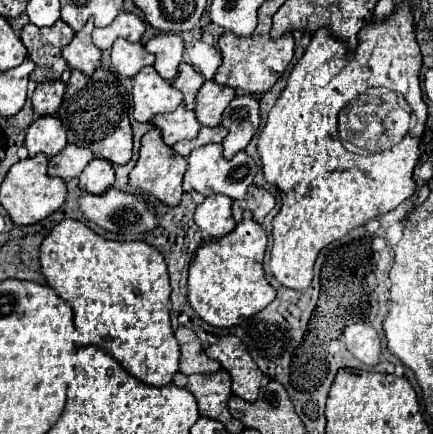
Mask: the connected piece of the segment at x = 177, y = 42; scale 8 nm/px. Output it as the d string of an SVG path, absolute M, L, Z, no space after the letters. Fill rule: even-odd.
M161 33L147 41L145 49L155 55L155 69L163 79L173 79L177 67L183 61L183 39L175 33Z

